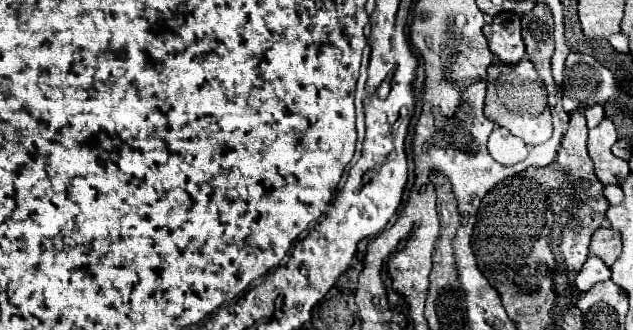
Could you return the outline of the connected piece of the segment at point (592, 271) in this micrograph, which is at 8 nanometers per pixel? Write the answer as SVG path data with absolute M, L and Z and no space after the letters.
M590 255L584 267L580 269L580 273L576 275L576 287L580 291L588 291L594 283L600 283L606 279L610 279L610 267L604 261L598 261L598 257Z

